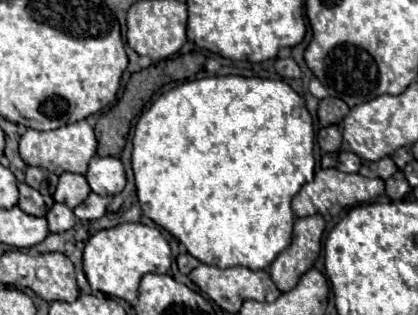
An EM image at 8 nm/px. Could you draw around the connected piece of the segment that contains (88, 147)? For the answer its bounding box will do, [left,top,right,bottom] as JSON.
[20,121,96,175]

